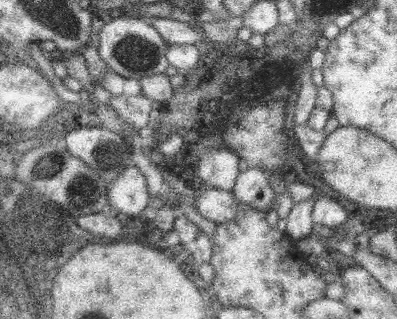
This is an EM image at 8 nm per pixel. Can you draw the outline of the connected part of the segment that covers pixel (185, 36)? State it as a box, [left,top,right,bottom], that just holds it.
[148,18,210,45]

